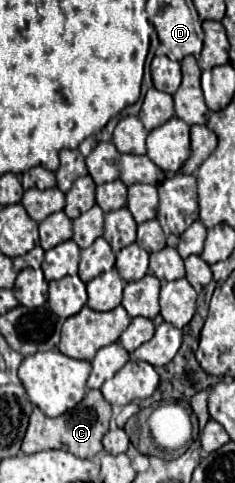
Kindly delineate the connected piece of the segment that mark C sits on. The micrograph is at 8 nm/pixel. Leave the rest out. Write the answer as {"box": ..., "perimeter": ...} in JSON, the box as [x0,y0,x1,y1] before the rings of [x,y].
{"box":[22,390,112,458],"perimeter":[[[88,390],[84,400],[74,410],[58,418],[48,418],[38,408],[34,408],[30,416],[30,426],[22,440],[22,452],[34,454],[34,452],[52,450],[52,448],[66,448],[70,454],[78,458],[94,458],[104,448],[102,436],[108,432],[110,418],[112,418],[112,406],[104,400],[100,390]]]}

